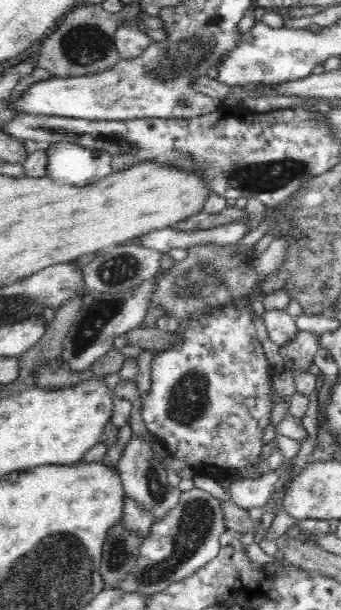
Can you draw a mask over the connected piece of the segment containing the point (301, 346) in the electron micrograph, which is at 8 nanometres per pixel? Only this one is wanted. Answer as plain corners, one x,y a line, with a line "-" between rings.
298,330
295,336
282,347
282,356
285,368
289,371
307,371
314,364
315,352
319,350
319,335
307,330

